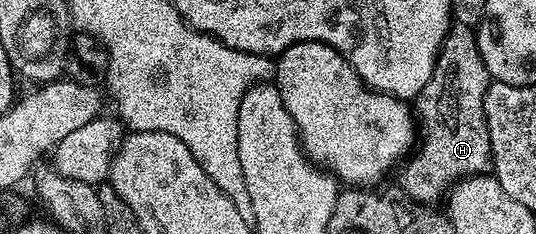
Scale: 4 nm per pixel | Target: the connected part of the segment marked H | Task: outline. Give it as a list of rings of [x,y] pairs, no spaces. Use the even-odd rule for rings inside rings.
[[[451,23],[440,46],[432,78],[428,78],[428,86],[424,86],[416,97],[416,128],[421,136],[420,143],[396,172],[397,187],[418,204],[437,205],[437,200],[439,203],[459,180],[483,175],[491,167],[490,139],[484,118],[484,94],[490,83],[484,58],[480,58],[475,29],[469,24]]]

